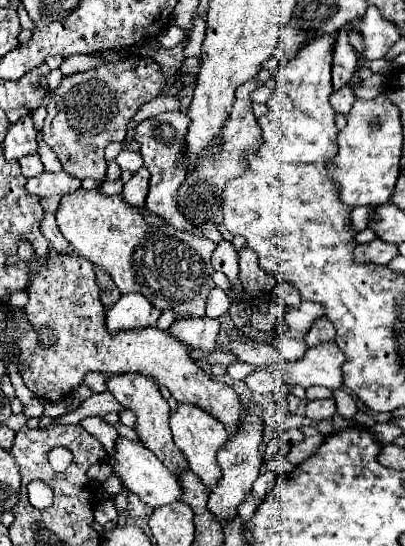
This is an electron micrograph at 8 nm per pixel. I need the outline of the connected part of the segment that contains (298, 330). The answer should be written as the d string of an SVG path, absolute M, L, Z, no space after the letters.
M302 301L302 305L298 309L288 309L286 311L286 321L288 321L288 335L292 339L300 339L308 333L310 325L314 323L314 319L318 319L322 315L322 307L318 303L310 303L310 301Z

